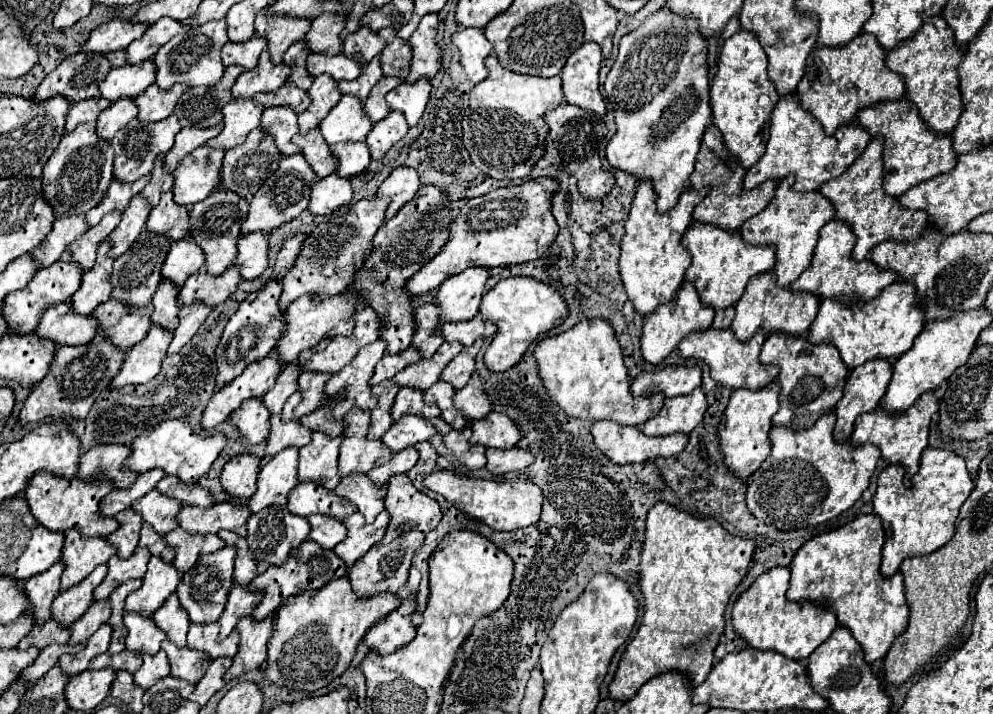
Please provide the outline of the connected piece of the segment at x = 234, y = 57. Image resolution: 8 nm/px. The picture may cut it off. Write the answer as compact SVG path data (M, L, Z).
M252 37L246 43L226 43L222 47L222 63L224 67L240 65L244 71L250 71L256 67L260 53L266 49L264 37Z

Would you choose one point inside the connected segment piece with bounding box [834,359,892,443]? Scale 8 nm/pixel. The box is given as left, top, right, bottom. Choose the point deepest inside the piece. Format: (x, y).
(863, 390)

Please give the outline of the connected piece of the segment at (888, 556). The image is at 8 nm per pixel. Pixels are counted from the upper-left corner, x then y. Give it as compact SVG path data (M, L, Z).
M928 447L922 453L920 469L912 477L912 489L904 487L902 477L904 477L904 467L902 465L896 463L896 465L886 467L878 477L878 489L876 489L876 495L874 495L874 513L880 517L882 529L886 533L886 543L882 547L882 567L880 567L880 573L884 577L892 577L894 573L898 573L904 559L916 557L916 555L930 555L936 549L940 549L942 545L946 545L950 541L950 537L954 535L958 511L960 511L962 503L968 499L968 495L974 489L974 481L968 475L964 459L958 457L952 451L946 451L946 449Z

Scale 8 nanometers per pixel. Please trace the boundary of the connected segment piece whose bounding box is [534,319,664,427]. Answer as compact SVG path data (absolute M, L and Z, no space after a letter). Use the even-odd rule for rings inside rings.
M604 319L582 321L560 335L542 339L534 349L534 359L550 403L558 405L570 419L586 419L592 423L614 421L618 425L640 427L658 415L664 405L664 395L642 399L630 395L630 379L620 345L614 337L614 329Z

